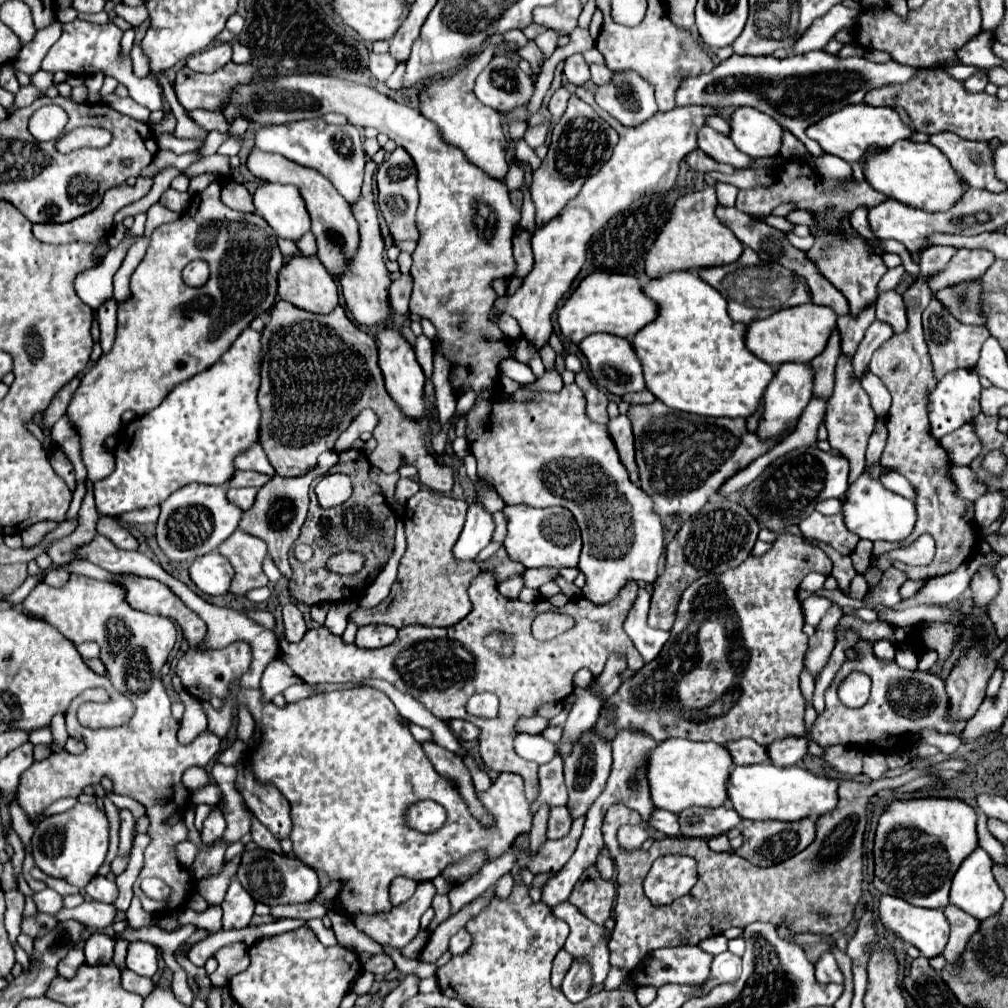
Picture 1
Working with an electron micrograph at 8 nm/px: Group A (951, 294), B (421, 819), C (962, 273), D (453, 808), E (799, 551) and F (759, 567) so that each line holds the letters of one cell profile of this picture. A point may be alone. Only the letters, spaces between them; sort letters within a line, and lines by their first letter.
A
B
C
D
E F

